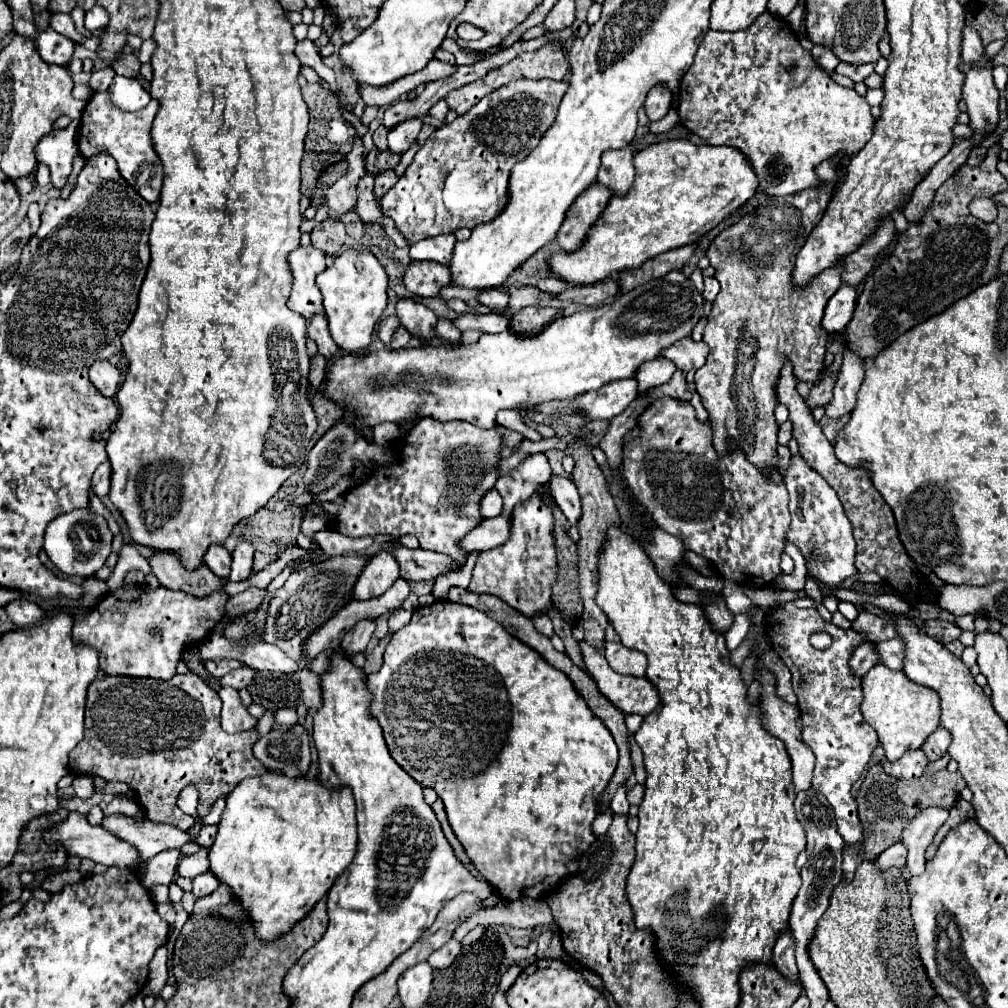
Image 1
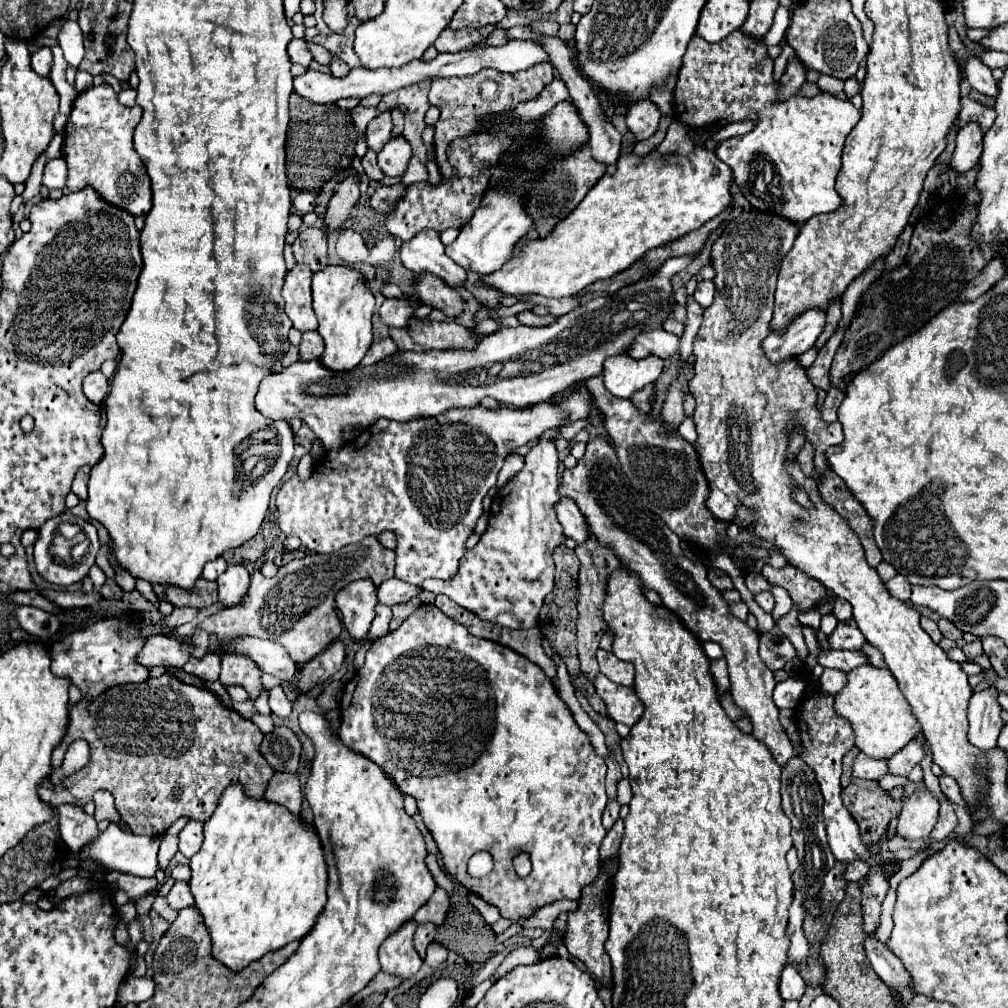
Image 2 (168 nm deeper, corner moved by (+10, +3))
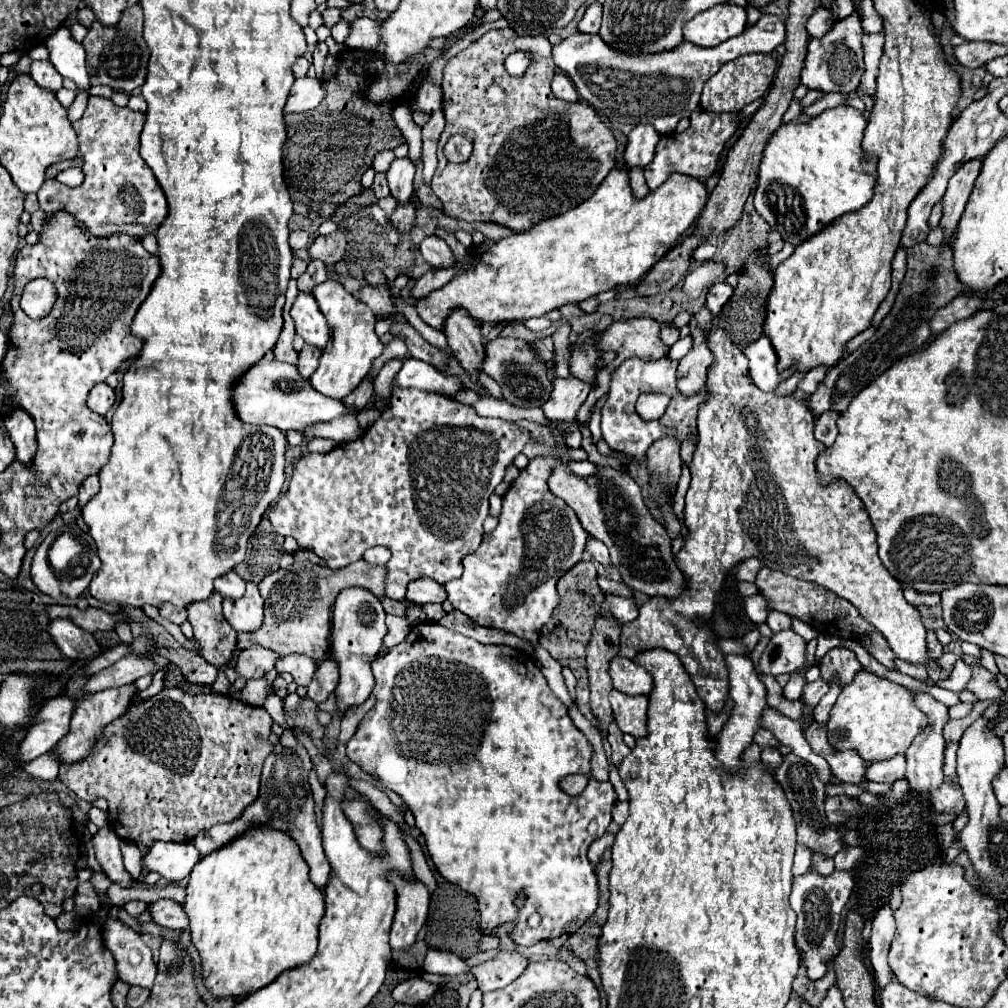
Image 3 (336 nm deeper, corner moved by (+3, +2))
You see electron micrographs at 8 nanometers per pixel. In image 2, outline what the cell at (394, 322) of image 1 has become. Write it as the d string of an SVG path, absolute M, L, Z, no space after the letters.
M405 295L403 299L385 299L385 303L379 307L379 317L389 329L403 329L407 325L407 319L413 315L413 309L407 303L409 297L415 295Z

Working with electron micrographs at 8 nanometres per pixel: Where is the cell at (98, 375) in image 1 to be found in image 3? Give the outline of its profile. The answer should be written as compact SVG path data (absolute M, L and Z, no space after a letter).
M98 384L92 388L90 396L88 396L88 406L92 412L100 414L100 416L106 416L108 410L114 406L116 402L116 394L114 390L108 386L108 384Z

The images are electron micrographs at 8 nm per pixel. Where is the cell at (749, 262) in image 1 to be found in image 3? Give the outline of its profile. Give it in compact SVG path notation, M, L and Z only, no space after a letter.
M752 254L746 270L740 274L738 286L722 308L720 314L712 320L712 332L706 334L706 342L716 358L714 366L708 372L706 386L710 388L708 400L700 406L698 412L698 444L690 464L692 482L686 492L684 506L684 526L688 528L688 536L684 538L682 550L674 556L676 566L684 574L686 592L676 598L660 598L652 596L644 602L638 612L640 616L622 626L620 634L620 656L634 658L642 650L664 648L680 656L684 670L690 674L692 682L706 708L712 712L720 712L724 702L728 700L728 668L724 662L724 654L718 648L718 636L712 630L712 618L716 608L716 598L726 582L726 576L732 568L746 560L758 558L768 568L780 570L800 580L812 580L824 586L830 592L836 592L840 598L848 600L858 608L858 612L874 624L878 632L884 634L894 654L912 664L924 664L926 668L936 666L934 660L928 658L926 650L926 628L922 626L920 612L906 602L902 596L902 586L896 582L884 564L878 558L876 532L870 524L868 512L864 504L854 494L854 490L842 480L832 482L830 486L820 486L814 470L814 462L826 446L814 438L814 414L806 408L806 400L796 400L794 396L776 396L766 394L756 388L750 380L748 358L744 356L744 348L748 342L762 336L764 326L764 308L768 292L772 290L772 274L768 272L768 254Z

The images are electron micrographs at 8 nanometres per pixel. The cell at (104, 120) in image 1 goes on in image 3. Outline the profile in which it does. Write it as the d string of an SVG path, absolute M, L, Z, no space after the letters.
M90 96L84 116L72 124L78 134L78 156L84 160L82 170L86 178L76 188L47 179L38 192L40 208L46 216L66 210L80 220L92 236L100 238L128 234L142 240L146 234L156 234L168 216L168 204L158 180L138 152L144 120L146 116L140 112L120 108L106 98Z

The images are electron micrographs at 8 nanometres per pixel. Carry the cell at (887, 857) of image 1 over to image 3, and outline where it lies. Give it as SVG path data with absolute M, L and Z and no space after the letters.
M808 870L802 876L792 880L790 906L796 912L796 948L800 954L800 962L808 970L810 980L818 980L828 972L828 962L834 960L840 952L838 946L838 930L842 922L842 908L846 906L854 888L852 872L834 870L830 876L822 876L814 870Z

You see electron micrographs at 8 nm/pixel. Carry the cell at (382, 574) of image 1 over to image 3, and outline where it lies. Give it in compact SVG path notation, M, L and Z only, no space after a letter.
M346 588L336 598L334 612L332 612L330 658L338 664L338 670L340 670L340 682L334 690L340 716L344 716L350 708L364 704L374 688L374 676L372 676L370 664L376 660L378 652L384 646L382 644L386 636L384 618L386 618L386 612L380 600L364 588Z

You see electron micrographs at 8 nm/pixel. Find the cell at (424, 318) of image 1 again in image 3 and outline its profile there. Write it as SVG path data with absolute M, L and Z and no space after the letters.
M496 338L486 344L486 360L484 372L494 378L502 390L502 398L518 408L542 406L548 402L548 394L552 392L552 378L548 376L548 368L540 362L540 356L534 352L530 342L518 338Z

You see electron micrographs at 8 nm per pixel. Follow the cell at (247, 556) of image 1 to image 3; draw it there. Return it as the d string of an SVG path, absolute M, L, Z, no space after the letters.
M248 582L246 584L246 594L240 600L224 600L224 618L236 632L258 630L262 626L262 620L264 620L264 600L258 592L258 586Z

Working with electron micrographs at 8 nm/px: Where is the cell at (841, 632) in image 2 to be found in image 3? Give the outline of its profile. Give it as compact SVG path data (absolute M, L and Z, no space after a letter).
M832 648L818 664L820 678L828 684L840 682L840 686L846 686L854 680L854 676L862 670L862 664L858 662L856 654L848 648Z

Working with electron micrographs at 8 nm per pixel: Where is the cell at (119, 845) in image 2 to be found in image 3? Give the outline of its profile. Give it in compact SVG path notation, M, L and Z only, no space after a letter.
M156 842L142 858L142 864L158 872L166 882L178 884L192 872L200 858L192 842Z

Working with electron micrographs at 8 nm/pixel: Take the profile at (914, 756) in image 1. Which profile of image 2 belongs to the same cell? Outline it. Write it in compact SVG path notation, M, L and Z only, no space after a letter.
M859 753L853 763L853 777L877 781L885 773L889 773L889 763L885 759L871 759L865 753Z

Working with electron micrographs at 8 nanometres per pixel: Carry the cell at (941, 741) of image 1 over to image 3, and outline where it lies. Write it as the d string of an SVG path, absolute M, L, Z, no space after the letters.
M894 756L884 762L868 764L868 770L864 772L864 778L870 782L894 782L898 778L904 778L906 774L906 758Z

